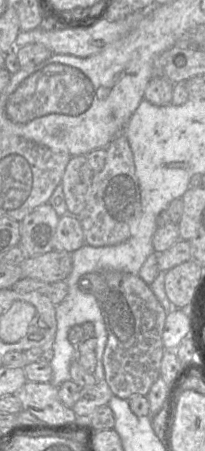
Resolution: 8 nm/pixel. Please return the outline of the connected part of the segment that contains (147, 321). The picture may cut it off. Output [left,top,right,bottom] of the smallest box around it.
[79,271,167,399]

